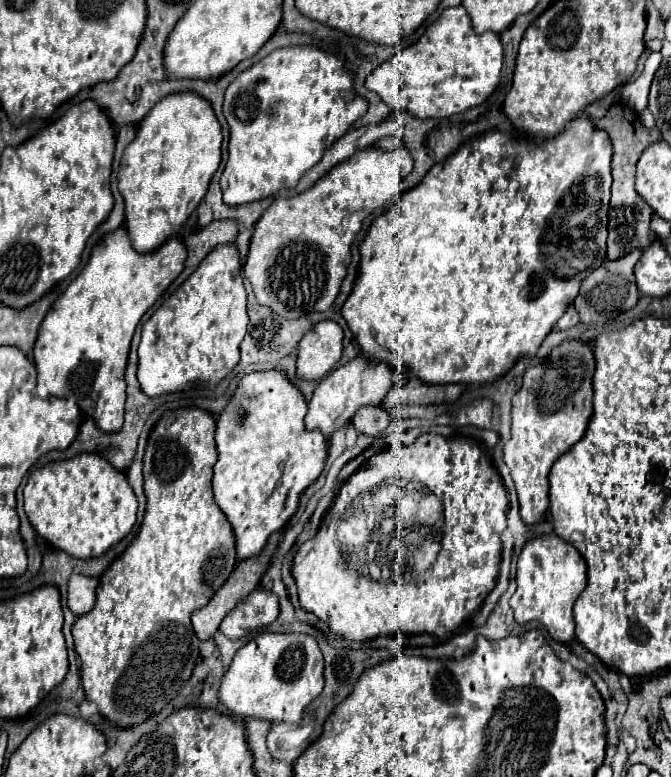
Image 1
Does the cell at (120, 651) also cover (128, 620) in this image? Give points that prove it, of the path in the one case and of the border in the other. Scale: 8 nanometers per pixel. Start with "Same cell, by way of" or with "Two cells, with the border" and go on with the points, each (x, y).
Same cell, by way of (133, 646), (141, 633)

